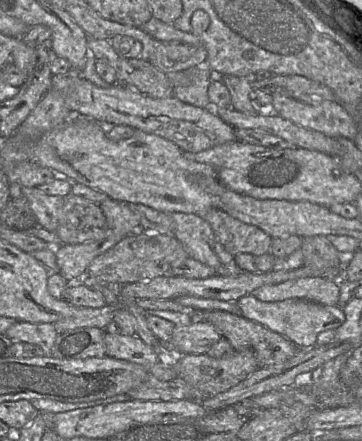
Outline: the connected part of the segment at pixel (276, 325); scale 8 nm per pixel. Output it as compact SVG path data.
M250 294L241 297L236 303L244 318L257 322L267 329L287 338L301 349L315 346L316 337L320 332L336 330L345 321L345 315L337 305L322 305L300 298L263 302Z

